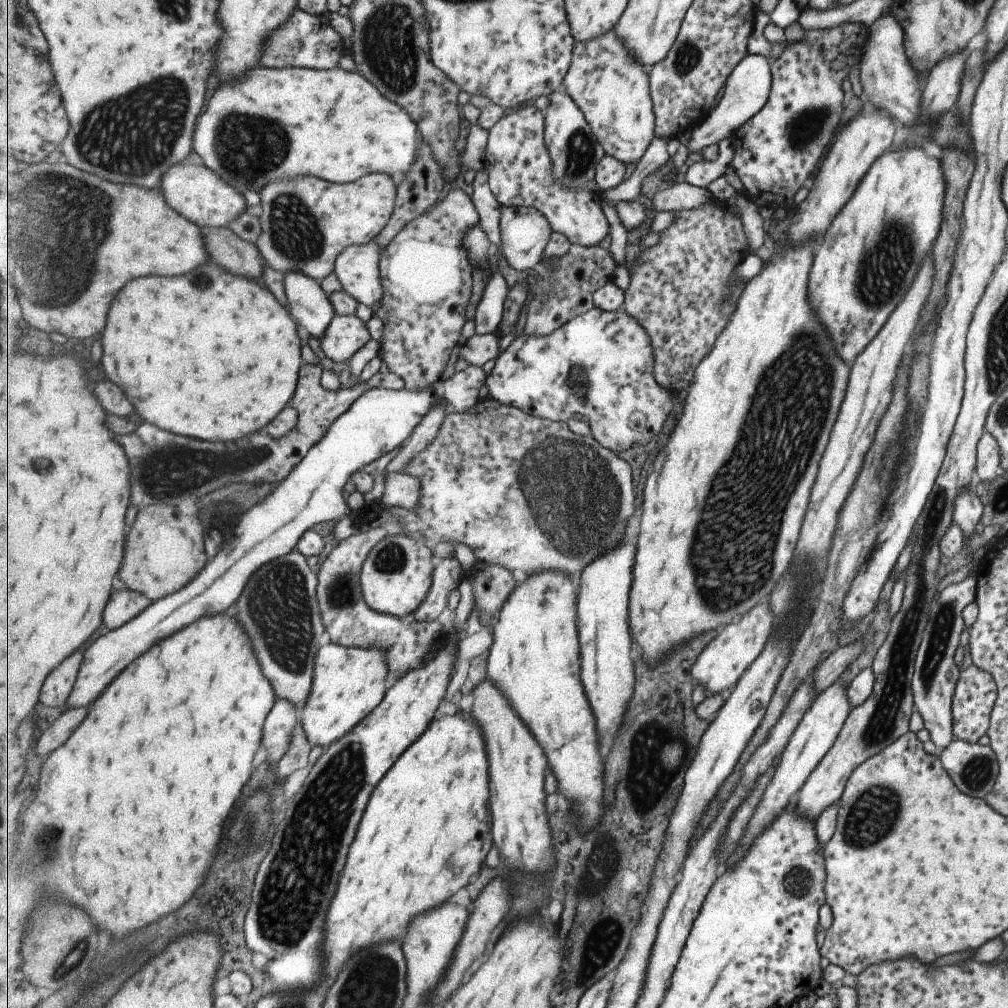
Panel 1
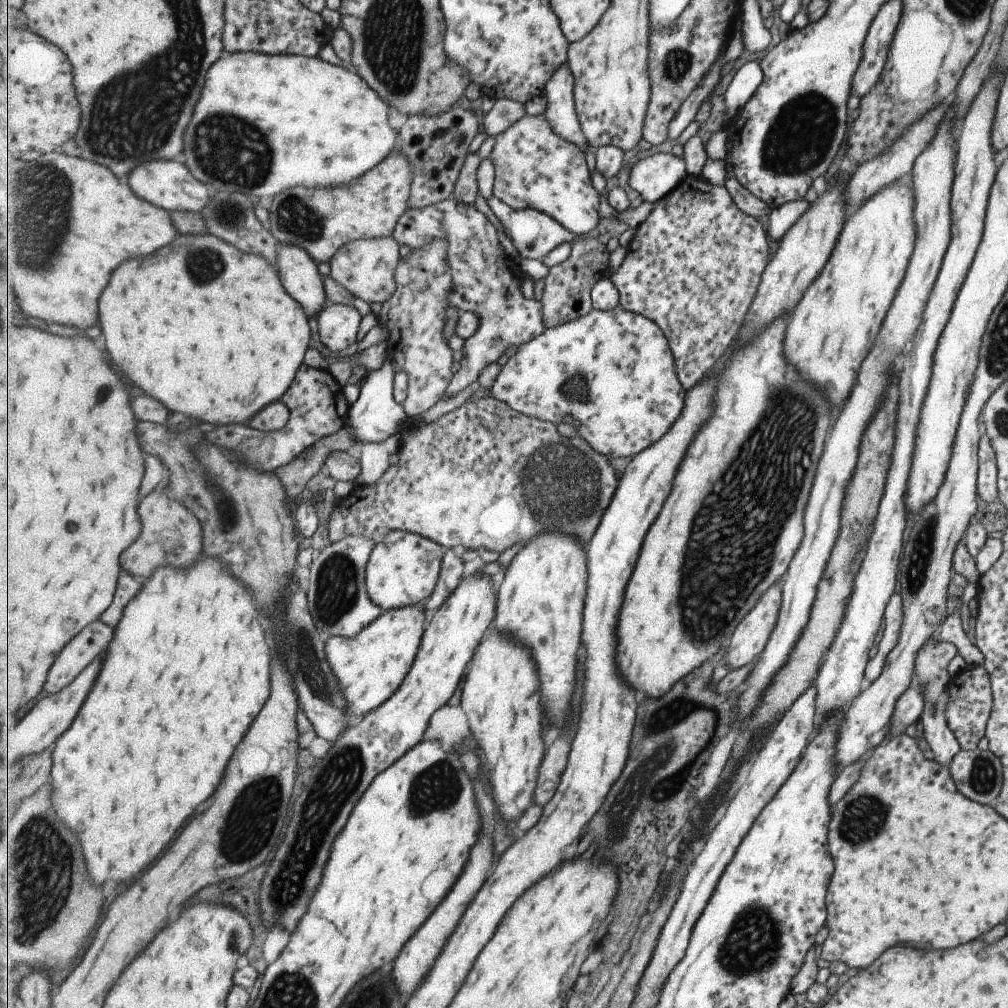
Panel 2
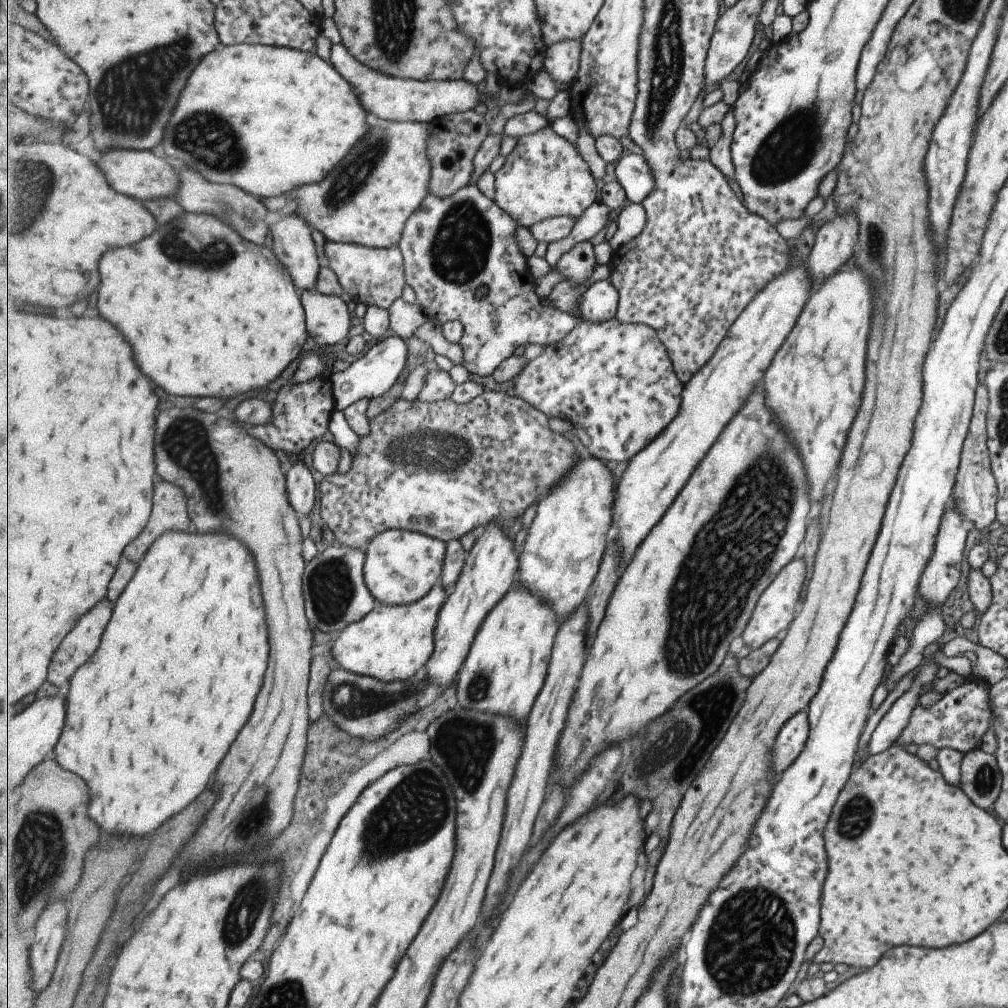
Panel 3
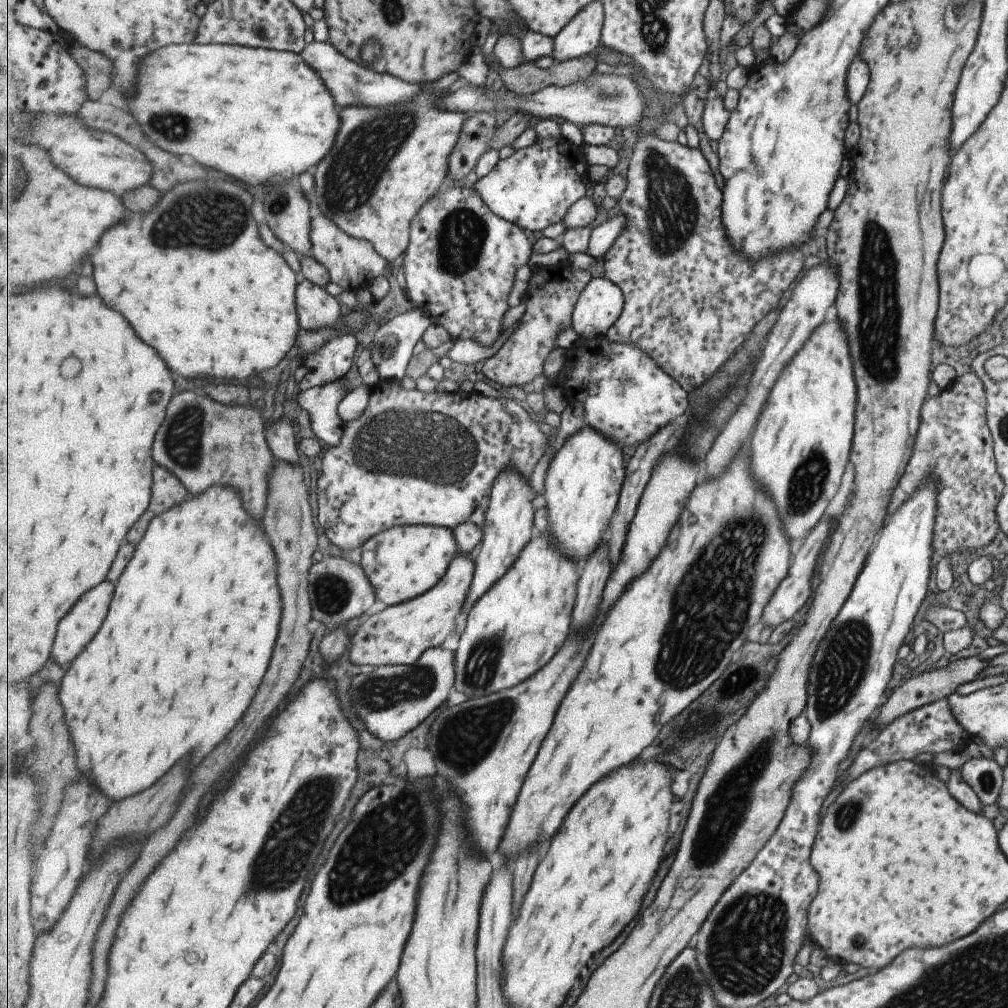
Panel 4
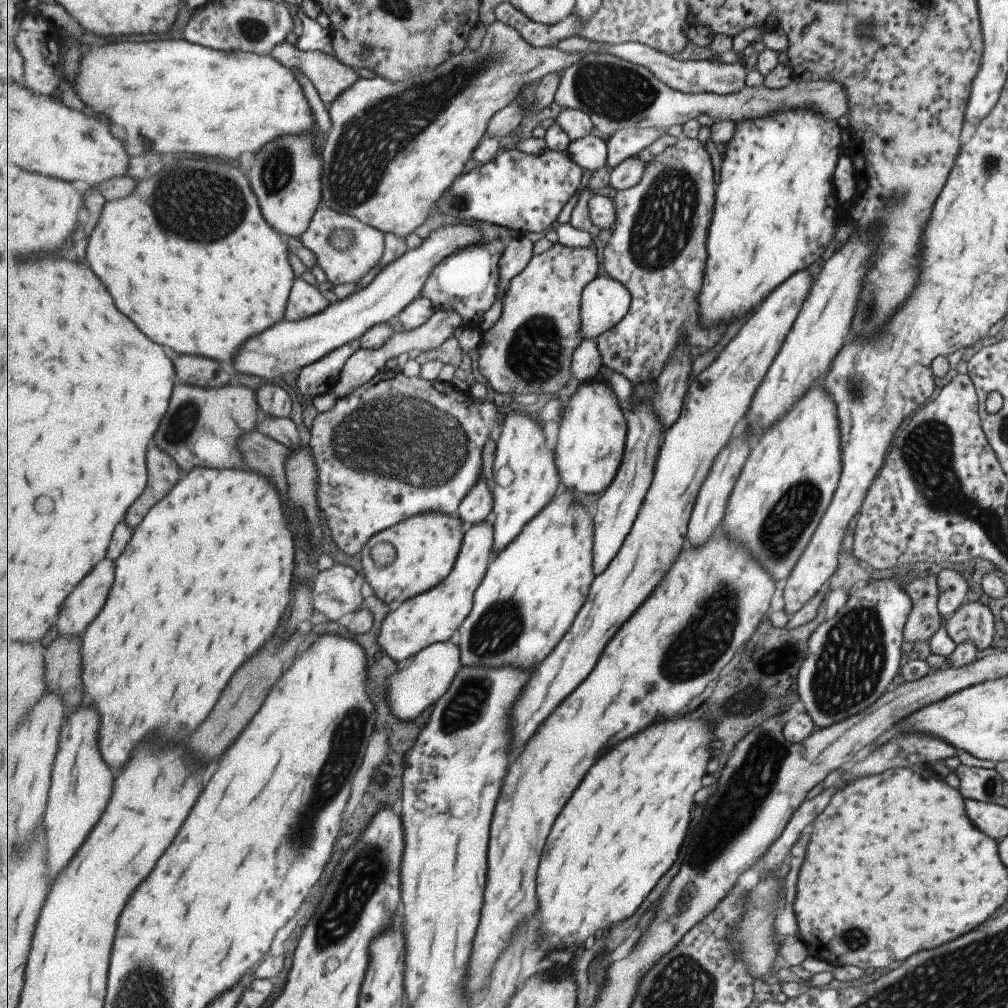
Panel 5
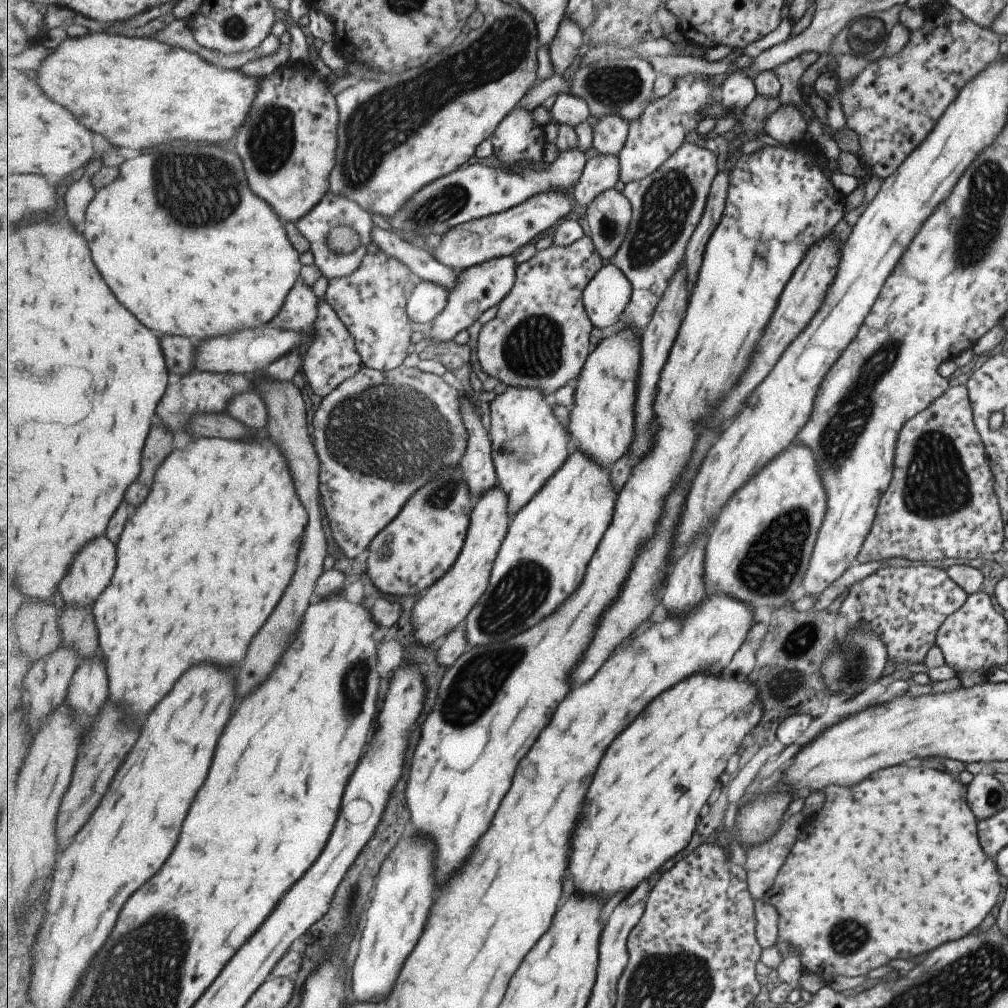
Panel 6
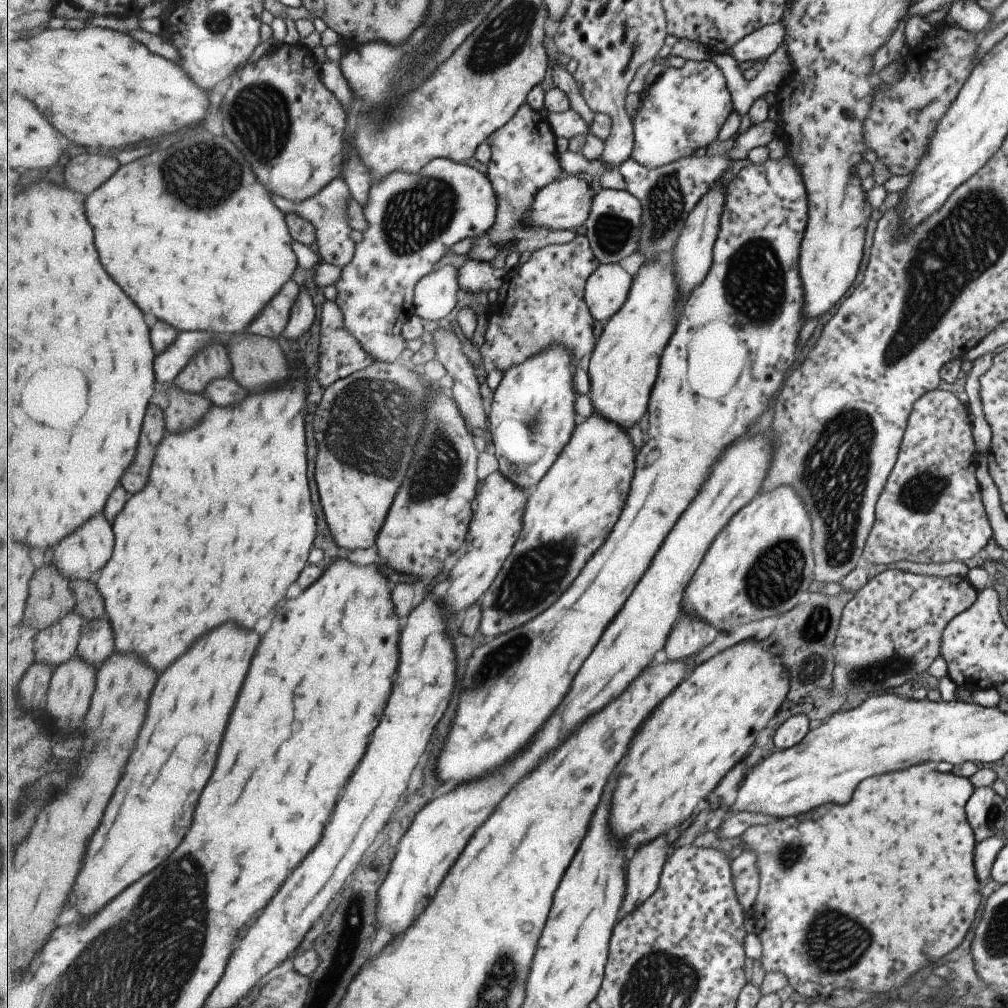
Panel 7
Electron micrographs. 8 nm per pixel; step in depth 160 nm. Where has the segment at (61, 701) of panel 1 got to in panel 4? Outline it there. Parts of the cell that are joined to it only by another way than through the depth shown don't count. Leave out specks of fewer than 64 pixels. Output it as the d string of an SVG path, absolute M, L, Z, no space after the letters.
M105 580L105 584L93 588L89 596L83 596L81 604L77 604L77 608L73 608L73 612L69 612L69 616L61 622L52 648L53 659L58 665L68 667L97 634L107 618L113 592L115 584Z

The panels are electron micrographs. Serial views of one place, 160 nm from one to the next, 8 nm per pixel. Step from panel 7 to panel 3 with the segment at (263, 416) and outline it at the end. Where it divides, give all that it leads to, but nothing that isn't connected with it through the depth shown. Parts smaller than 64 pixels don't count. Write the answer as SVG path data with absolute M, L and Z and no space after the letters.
M169 532L169 536L161 536L153 548L149 548L149 556L139 562L137 574L133 582L127 586L123 596L119 598L111 624L103 636L99 650L93 658L83 664L69 679L69 692L65 697L69 700L69 720L65 723L59 742L52 754L59 764L67 770L79 774L83 780L93 782L93 800L91 800L91 816L97 820L101 828L113 834L151 834L163 822L167 822L173 814L187 808L211 782L213 774L221 766L223 758L231 750L231 744L237 740L243 726L249 722L259 690L265 684L265 672L269 666L269 632L267 632L267 616L261 594L260 572L254 554L245 542L233 538L223 532Z

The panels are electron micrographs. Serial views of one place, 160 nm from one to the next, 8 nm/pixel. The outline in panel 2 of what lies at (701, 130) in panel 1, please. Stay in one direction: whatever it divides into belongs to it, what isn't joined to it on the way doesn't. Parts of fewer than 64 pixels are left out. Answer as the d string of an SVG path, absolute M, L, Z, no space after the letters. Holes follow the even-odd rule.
M749 61L734 74L724 94L725 112L728 111L730 119L735 118L736 114L748 104L763 81L764 72L760 61ZM654 153L632 166L629 185L640 194L643 202L655 204L672 193L687 174L684 154L677 158L671 153Z

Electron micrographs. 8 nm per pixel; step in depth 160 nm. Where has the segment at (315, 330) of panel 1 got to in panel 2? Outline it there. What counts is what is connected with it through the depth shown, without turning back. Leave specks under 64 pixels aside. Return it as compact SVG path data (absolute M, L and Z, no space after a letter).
M279 244L277 269L285 288L316 318L329 303L319 263L300 246Z

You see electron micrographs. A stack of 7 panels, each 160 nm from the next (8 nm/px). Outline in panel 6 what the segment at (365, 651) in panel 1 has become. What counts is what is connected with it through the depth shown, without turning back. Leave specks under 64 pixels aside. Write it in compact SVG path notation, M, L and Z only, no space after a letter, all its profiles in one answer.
M493 486L474 502L471 510L472 522L468 530L468 538L461 551L460 558L443 579L429 587L424 595L413 606L411 621L414 627L414 638L417 643L426 645L437 642L441 636L455 631L465 622L473 608L483 598L492 578L493 565L500 555L503 543L511 527L512 517L509 512L508 494L499 486Z

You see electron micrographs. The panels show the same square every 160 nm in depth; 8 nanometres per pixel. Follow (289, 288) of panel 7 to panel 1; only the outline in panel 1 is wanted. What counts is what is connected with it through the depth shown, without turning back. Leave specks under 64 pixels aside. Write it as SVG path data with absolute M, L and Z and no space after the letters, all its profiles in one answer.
M336 315L327 335L322 338L321 347L324 354L334 362L345 362L355 352L359 352L370 338L368 324L359 316Z

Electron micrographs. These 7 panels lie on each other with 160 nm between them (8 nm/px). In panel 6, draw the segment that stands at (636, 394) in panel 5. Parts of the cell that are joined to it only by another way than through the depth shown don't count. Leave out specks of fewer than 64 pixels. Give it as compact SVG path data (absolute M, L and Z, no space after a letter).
M685 254L685 262L680 264L680 271L677 271L676 275L673 275L672 283L669 283L668 290L664 292L663 299L660 300L652 316L652 322L644 330L642 338L643 358L637 391L637 432L639 432L639 448L635 450L635 456L637 458L641 458L653 446L653 438L651 438L651 432L649 432L649 422L655 418L653 400L655 400L655 394L657 394L657 382L661 378L661 370L663 370L669 358L669 353L685 318L690 301L689 286L688 262Z

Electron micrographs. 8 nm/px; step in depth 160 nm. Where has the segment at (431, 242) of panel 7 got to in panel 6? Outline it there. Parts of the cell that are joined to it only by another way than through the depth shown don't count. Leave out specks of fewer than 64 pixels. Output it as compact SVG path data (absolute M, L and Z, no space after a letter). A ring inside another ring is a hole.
M581 149L560 152L555 162L533 168L527 166L515 172L503 168L485 168L481 164L461 167L451 174L435 179L429 186L413 195L404 204L403 211L386 219L396 229L395 234L408 243L423 240L431 234L443 236L453 227L512 210L513 207L528 202L532 196L543 195L545 191L569 193L573 184L584 174L589 155L590 153ZM379 250L374 254L367 253L361 266L349 276L328 281L326 301L333 306L339 318L349 329L363 364L380 371L392 371L400 367L409 354L411 336L413 336L413 326L411 326L411 318L408 315L408 298L411 290L417 285L417 281L409 270L409 266L389 256L387 252Z

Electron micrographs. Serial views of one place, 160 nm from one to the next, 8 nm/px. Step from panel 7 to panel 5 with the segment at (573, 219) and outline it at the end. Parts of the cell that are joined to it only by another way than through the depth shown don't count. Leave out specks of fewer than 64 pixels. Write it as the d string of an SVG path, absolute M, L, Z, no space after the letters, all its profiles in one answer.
M461 220L445 223L443 227L435 229L424 238L423 243L417 248L407 251L389 263L362 291L344 301L337 301L319 315L300 321L285 319L264 333L259 333L256 338L249 339L244 344L245 352L241 352L241 356L237 356L233 362L236 371L249 376L280 381L285 372L295 372L299 368L313 364L344 344L361 338L377 323L384 323L399 316L422 294L433 269L454 252L480 243L489 245L500 237L509 242L517 236L520 234L505 225L492 225L479 221L466 223Z

